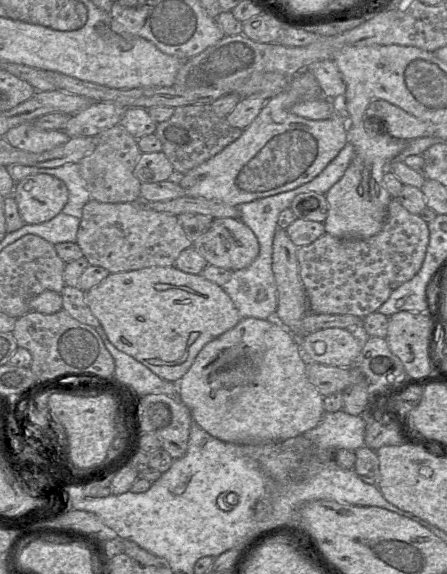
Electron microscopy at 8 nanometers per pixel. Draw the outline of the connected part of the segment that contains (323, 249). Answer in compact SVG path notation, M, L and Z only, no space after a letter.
M391 199L385 224L378 234L364 239L348 239L325 232L314 242L298 247L299 273L308 298L308 310L315 314L354 315L360 318L377 311L391 293L391 282L404 283L418 273L428 242L428 224L419 215L407 211L397 199Z

